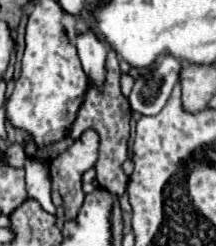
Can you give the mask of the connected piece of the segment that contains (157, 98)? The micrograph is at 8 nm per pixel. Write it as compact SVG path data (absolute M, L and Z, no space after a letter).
M163 57L147 75L139 75L129 95L131 109L141 115L157 115L177 83L181 63L175 57Z

